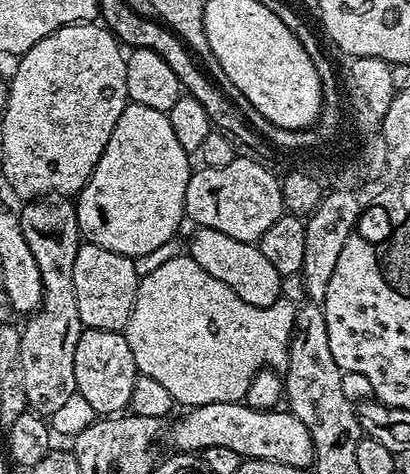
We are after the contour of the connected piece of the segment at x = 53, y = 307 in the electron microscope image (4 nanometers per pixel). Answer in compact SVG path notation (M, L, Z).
M41 197L27 202L24 210L19 210L22 235L26 235L26 247L38 263L38 272L42 275L42 303L20 332L21 385L25 389L27 408L33 413L51 415L65 405L70 395L77 393L74 379L74 347L78 343L85 327L78 315L78 299L74 296L74 255L78 255L82 238L76 206L66 197Z

